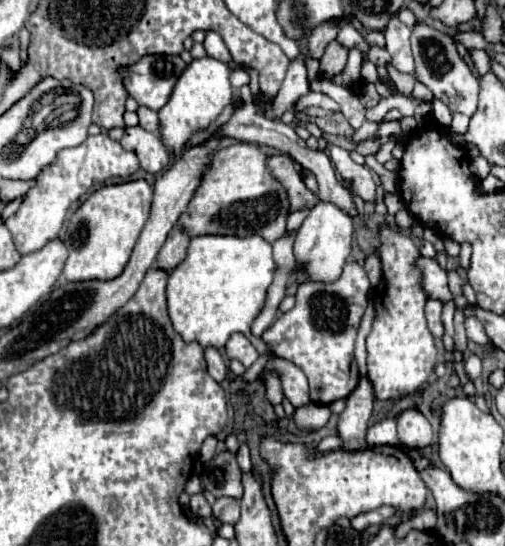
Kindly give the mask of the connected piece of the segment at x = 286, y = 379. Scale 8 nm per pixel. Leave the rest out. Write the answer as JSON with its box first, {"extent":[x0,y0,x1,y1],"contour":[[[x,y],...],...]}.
{"extent":[265,356,311,408],"contour":[[[271,356],[271,358],[267,360],[267,364],[265,364],[265,370],[279,374],[283,394],[285,394],[285,398],[287,398],[295,408],[305,406],[305,404],[311,404],[307,378],[305,378],[305,374],[303,374],[297,366],[293,366],[293,362],[289,362],[289,360],[285,360],[285,358]]]}

